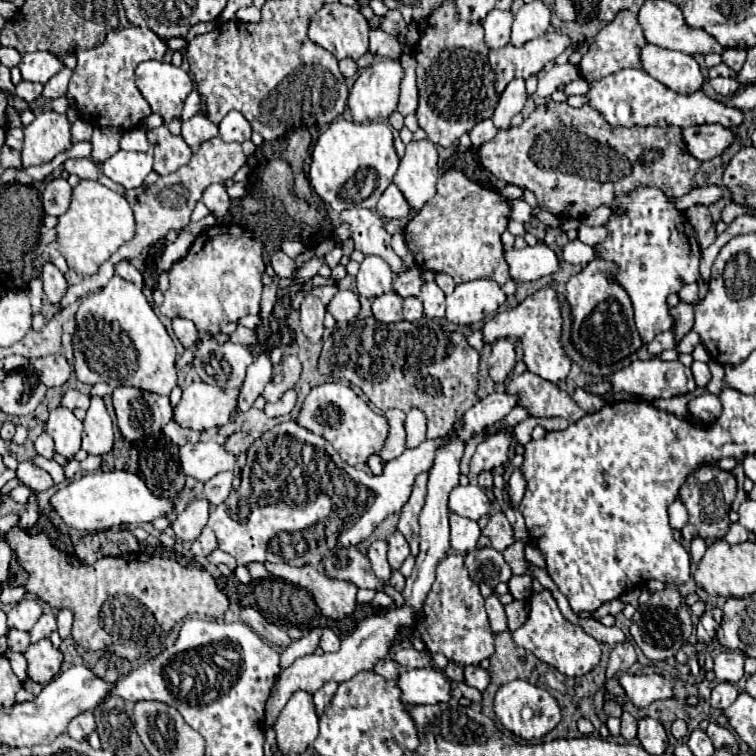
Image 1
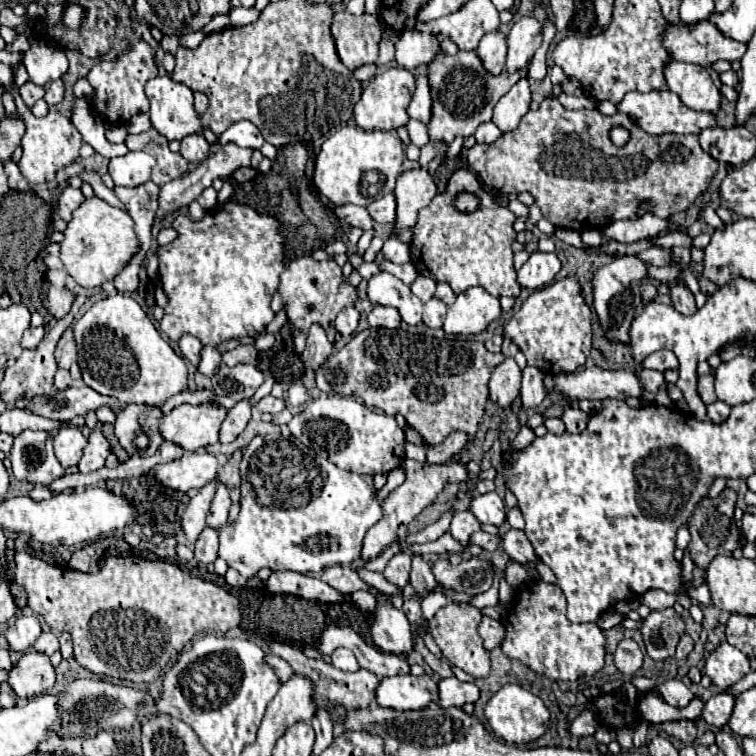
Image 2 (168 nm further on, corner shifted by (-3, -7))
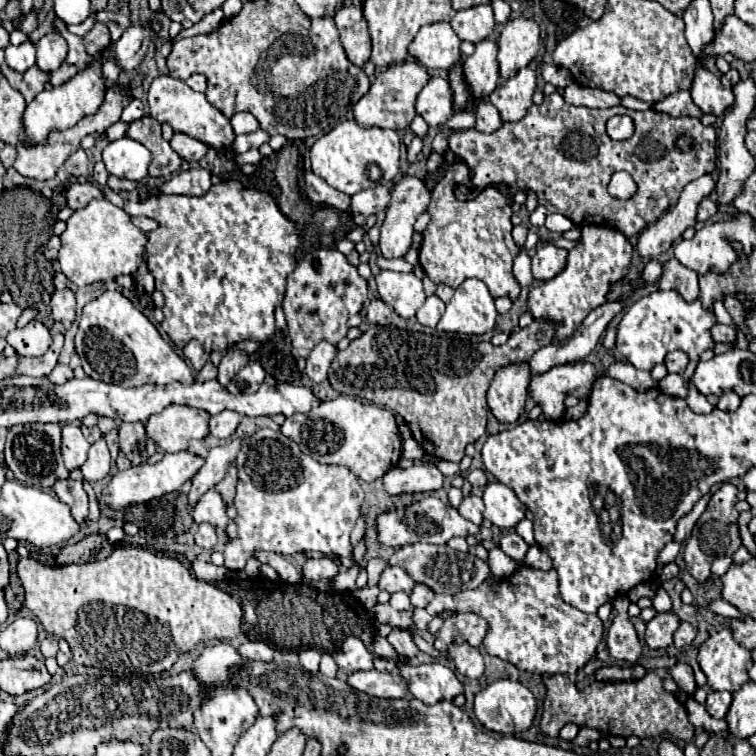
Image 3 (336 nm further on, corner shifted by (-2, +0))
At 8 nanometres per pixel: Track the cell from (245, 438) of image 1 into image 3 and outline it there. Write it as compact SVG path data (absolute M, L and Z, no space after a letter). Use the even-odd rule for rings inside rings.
M232 463L230 465L230 469L228 469L228 473L226 473L226 477L214 487L220 495L222 495L222 499L224 499L224 503L226 505L230 505L232 503L232 499L234 499L234 495L236 495L236 483L238 483L238 473L236 473L236 463Z

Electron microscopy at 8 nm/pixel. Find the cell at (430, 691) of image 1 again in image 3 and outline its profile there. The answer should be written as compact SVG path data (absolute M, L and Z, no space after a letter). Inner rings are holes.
M376 669L372 671L356 671L348 677L348 683L372 697L382 697L382 699L402 699L408 695L408 683L402 675L392 675L392 673L380 673Z

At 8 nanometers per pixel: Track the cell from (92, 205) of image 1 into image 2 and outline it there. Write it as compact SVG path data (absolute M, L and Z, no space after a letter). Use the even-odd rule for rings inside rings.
M93 196L93 198L87 198L73 214L73 220L69 222L67 230L63 232L65 234L65 240L61 242L61 262L65 266L65 270L69 272L69 276L83 288L95 288L95 286L101 286L109 280L113 280L127 264L129 260L137 254L139 250L139 238L133 230L133 220L127 212L119 210L119 208L113 208L109 206L107 202L103 202L101 198Z

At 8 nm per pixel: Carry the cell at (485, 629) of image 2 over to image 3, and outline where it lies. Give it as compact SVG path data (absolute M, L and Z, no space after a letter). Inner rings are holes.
M458 613L444 621L442 631L434 639L438 651L448 651L452 641L468 641L472 647L480 647L490 625L476 613Z

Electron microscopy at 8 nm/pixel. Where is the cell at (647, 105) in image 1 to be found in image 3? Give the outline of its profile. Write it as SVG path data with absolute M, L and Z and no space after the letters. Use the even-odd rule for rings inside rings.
M676 91L662 101L652 103L652 109L658 113L668 113L672 117L696 117L700 119L704 113L692 103L692 97L688 91Z

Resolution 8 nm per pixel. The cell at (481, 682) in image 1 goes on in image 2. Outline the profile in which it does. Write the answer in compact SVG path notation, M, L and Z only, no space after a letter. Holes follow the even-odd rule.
M455 676L441 678L437 686L439 686L437 704L443 708L463 706L465 702L477 702L477 698L479 698L479 688L475 684L459 682Z

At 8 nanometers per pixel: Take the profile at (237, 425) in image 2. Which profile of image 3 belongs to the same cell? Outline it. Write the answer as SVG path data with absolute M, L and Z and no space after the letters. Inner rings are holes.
M222 411L220 415L214 415L210 419L210 435L218 437L218 439L228 439L236 427L240 425L242 415L236 411Z

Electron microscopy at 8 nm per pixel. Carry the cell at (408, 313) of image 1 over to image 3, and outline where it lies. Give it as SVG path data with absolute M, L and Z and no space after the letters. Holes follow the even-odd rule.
M380 271L376 275L376 285L378 297L406 319L414 317L426 299L422 291L422 281L414 273Z

